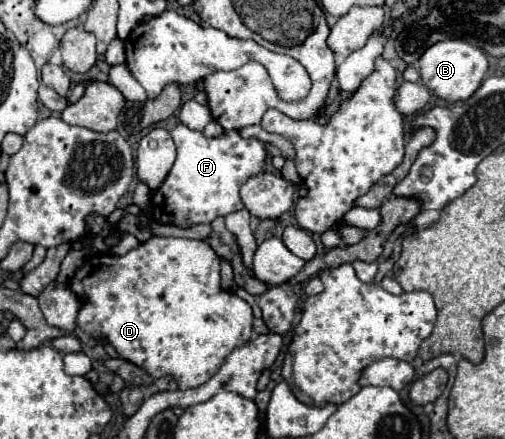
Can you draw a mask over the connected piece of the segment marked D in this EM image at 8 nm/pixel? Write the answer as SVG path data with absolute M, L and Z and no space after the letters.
M151 237L127 257L93 255L77 269L71 281L71 291L81 297L79 327L93 339L105 335L117 353L143 367L151 377L171 375L179 389L199 387L215 375L225 357L239 345L245 345L252 336L253 311L249 303L235 293L223 291L219 283L219 257L205 241Z

